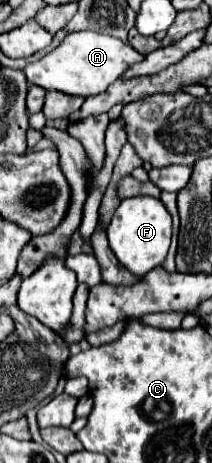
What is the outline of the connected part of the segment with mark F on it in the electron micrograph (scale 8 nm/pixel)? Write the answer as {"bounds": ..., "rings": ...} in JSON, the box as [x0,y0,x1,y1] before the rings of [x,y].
{"bounds":[105,197,171,277],"rings":[[[153,197],[123,199],[117,211],[113,213],[113,219],[107,225],[105,233],[117,261],[133,275],[143,277],[151,269],[159,267],[167,257],[167,251],[171,245],[171,215],[159,199],[153,199]]]}

